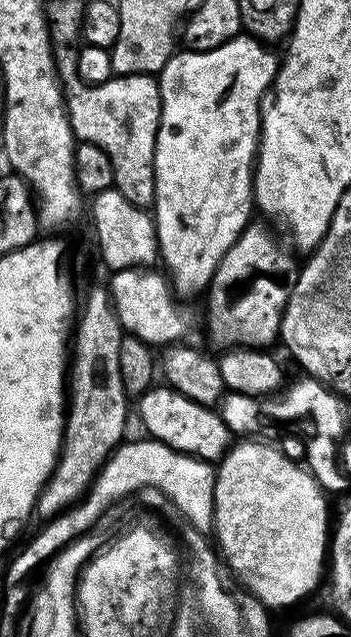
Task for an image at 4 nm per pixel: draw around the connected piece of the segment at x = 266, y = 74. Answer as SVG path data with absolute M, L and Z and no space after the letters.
M249 36L233 38L211 50L182 48L156 75L162 111L156 132L152 217L158 233L161 265L166 265L165 273L179 295L198 294L201 290L203 293L209 287L220 260L224 260L228 248L232 248L238 235L252 221L254 164L262 128L262 109L278 74L280 61L279 55L270 50L273 49Z

